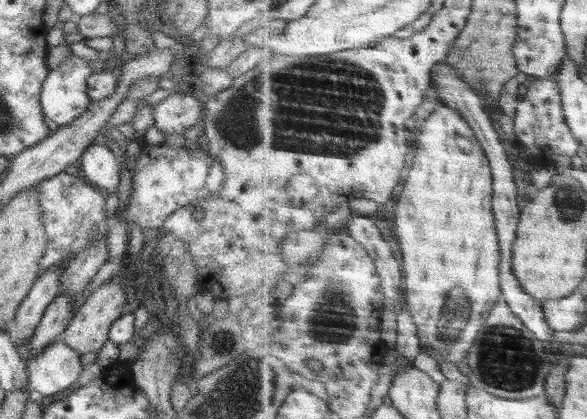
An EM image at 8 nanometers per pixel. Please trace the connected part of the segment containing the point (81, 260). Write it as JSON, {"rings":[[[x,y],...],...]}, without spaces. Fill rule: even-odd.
{"rings":[[[64,171],[39,182],[36,185],[36,197],[48,236],[39,275],[45,274],[47,270],[57,270],[58,295],[65,293],[73,303],[77,296],[89,288],[108,257],[106,236],[110,222],[105,216],[105,193],[89,184],[80,174],[69,175]]]}

